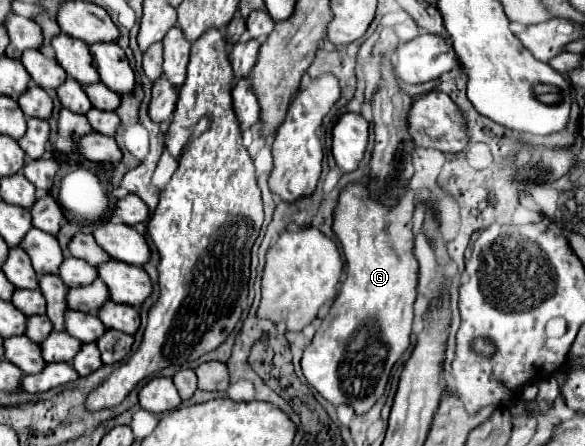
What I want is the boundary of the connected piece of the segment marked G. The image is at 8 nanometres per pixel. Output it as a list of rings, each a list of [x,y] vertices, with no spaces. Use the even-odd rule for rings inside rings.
[[[367,178],[341,188],[339,204],[333,214],[333,232],[343,246],[347,260],[347,280],[329,308],[323,324],[315,332],[311,346],[305,350],[301,368],[307,382],[331,404],[353,406],[355,414],[365,414],[381,398],[391,366],[401,358],[411,342],[413,302],[417,296],[419,264],[413,254],[413,192],[407,188],[399,194],[395,210],[383,210],[379,202],[367,202]]]

